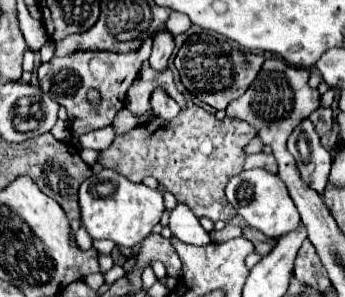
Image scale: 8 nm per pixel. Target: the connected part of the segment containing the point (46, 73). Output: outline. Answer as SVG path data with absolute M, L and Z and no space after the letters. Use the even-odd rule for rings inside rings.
M149 37L137 50L137 54L109 54L109 52L81 52L71 54L69 58L53 58L39 68L39 86L45 94L53 96L69 116L69 124L73 134L81 136L97 128L105 128L113 122L115 114L125 106L125 94L133 80L139 76L139 68L148 60L152 51L152 38ZM95 88L101 94L99 106L95 108L87 92Z

